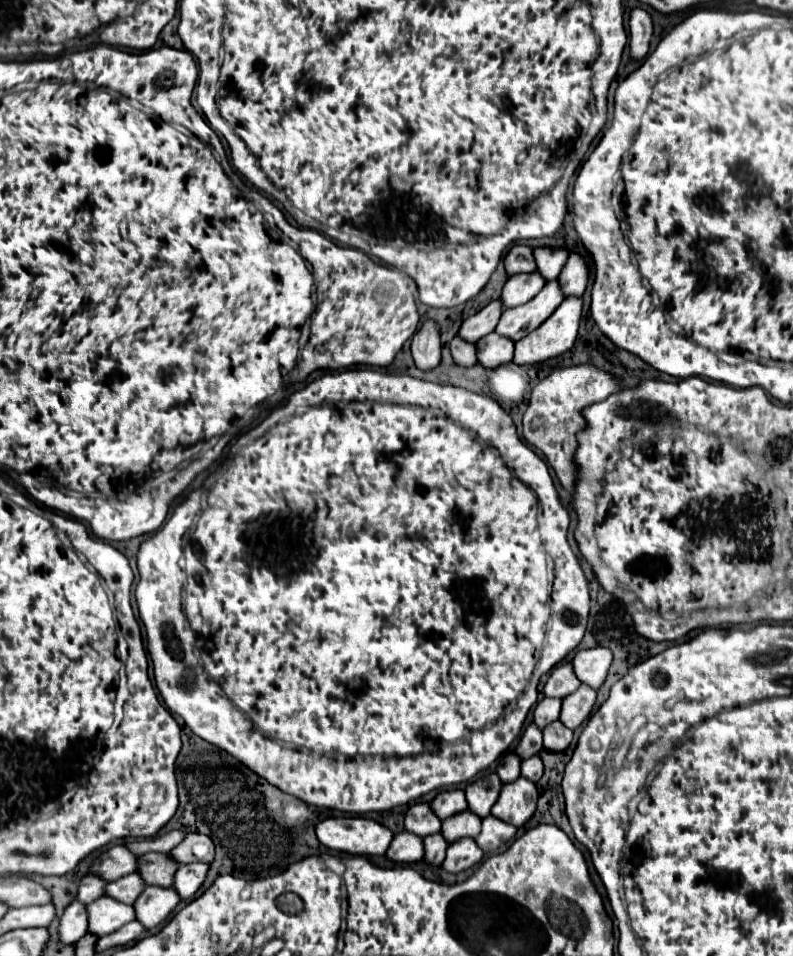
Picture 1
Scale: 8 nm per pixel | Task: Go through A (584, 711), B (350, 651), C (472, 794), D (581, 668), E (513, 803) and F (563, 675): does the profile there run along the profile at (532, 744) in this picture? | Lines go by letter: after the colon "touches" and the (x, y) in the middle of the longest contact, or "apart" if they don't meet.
A: apart
B: touches (517, 739)
C: apart
D: apart
E: apart
F: apart

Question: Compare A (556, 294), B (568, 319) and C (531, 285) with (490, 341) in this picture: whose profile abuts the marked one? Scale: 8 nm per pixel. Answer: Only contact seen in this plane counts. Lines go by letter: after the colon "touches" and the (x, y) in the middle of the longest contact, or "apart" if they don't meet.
A: touches (505, 336)
B: touches (513, 352)
C: apart

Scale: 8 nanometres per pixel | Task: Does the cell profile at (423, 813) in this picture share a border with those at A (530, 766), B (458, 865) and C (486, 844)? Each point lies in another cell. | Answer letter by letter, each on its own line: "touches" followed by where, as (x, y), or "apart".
A: apart
B: apart
C: apart

